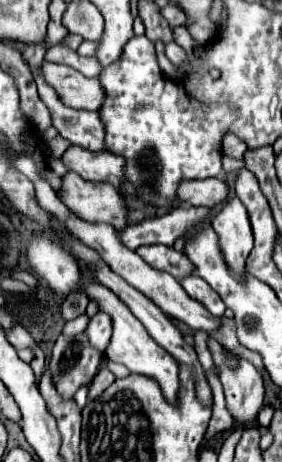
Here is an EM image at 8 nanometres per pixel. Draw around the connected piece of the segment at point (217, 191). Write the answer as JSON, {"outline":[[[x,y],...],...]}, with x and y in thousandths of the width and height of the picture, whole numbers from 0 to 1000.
{"outline":[[[773,385],[660,390],[638,394],[624,411],[624,429],[638,437],[667,437],[681,446],[730,446],[730,450],[780,442],[801,429],[801,420],[809,420],[809,403]]]}

